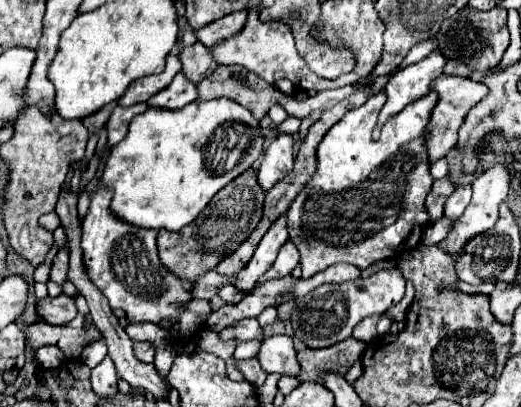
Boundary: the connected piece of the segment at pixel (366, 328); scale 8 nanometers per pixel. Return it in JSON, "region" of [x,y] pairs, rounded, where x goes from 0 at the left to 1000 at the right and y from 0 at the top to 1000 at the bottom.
{"region":[[[729,779],[695,784],[695,789],[683,799],[683,813],[676,818],[676,828],[687,833],[687,838],[699,838],[699,843],[714,838],[714,833],[722,828],[722,794],[726,794],[726,784],[729,784]]]}

